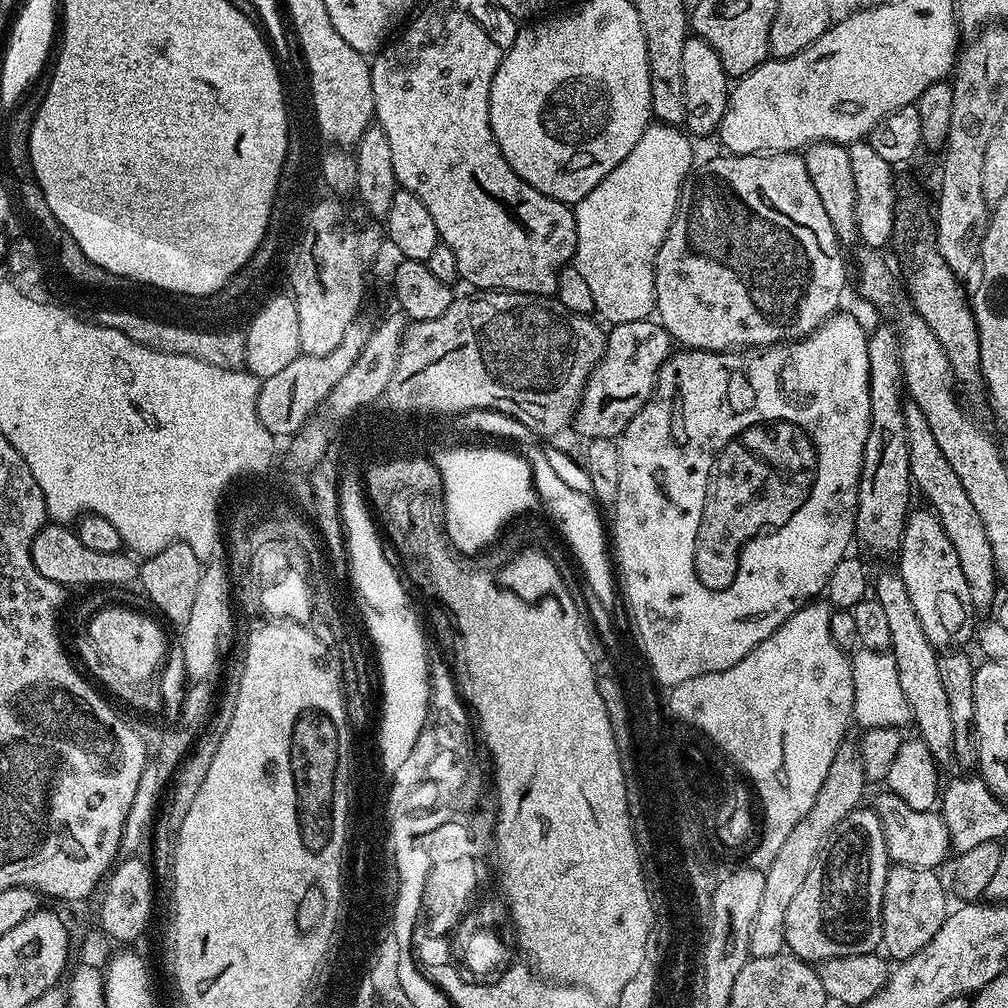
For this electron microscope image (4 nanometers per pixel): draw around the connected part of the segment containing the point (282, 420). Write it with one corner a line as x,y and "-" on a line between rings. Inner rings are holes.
357,318
354,322
350,322
349,328
346,329
346,338
342,338
342,342
338,342
335,350
330,350
330,354
321,356
301,354
298,358
294,358
294,362
290,362
290,366
286,366
286,370
270,374
270,378
263,380
260,393
256,395
256,409
262,426
266,426
266,430
270,430
270,434
277,438
295,436
305,427
312,411
327,401
330,390
334,390
334,386
342,382
350,366
358,362
358,354
362,354
362,346
366,346
372,329
371,323
367,324
364,318

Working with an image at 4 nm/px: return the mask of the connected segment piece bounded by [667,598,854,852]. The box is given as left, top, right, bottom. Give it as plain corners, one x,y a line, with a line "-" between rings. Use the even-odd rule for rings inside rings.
820,598
813,600
810,604
804,604
794,614
790,614
790,618
786,618
786,622
782,622
782,626
778,626
778,630
774,630
774,634
770,634
770,638
762,638
762,642
758,642
758,646
754,646
754,650
750,650
750,654
746,654
746,658
734,662
734,666
730,666
726,670
702,674
698,678
690,678
686,682
677,684
667,693
669,708
667,711
672,716
678,714
688,717
688,720
696,721
696,724
699,724
701,731
711,732
715,740
724,744
724,747
728,748
728,751
732,752
732,755
736,756
741,764
744,764
744,768
752,773
756,784
760,784
760,792
764,792
764,804
768,804
768,826
770,826
770,830
774,828
774,852
782,850
782,842
786,842
790,830
794,830
794,826
798,826
798,822
802,822
802,818
806,818
806,814
810,812
810,806
814,806
814,798
818,798
818,790
822,790
822,781
826,778
826,770
830,770
830,762
834,762
834,754
840,748
842,741
846,739
847,732
844,731
847,730
848,724
853,723
854,678
852,677
852,662
849,653
838,647
834,638
830,638
832,613
833,609

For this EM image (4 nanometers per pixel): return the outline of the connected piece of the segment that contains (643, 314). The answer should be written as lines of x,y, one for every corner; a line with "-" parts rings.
649,124
642,138
638,138
638,146
634,146
634,150
630,150
630,154
626,154
626,158
622,158
622,162
618,162
618,166
614,166
614,170
610,170
610,174
606,174
606,178
602,178
602,182
598,182
590,194
586,194
586,198
574,205
578,230
574,266
592,293
596,303
595,315
605,325
638,322
653,315
656,307
658,250
672,225
682,186
694,168
693,141
680,131
679,127
671,124

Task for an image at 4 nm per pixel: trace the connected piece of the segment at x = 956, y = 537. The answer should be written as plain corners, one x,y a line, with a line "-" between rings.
911,400
907,401
903,408
903,416
906,422
907,453
910,454
911,481
929,501
926,502
939,518
944,533
950,538
954,554
958,554
958,566
962,566
962,574
966,574
966,586
970,590
973,605
977,609
986,607
988,603
991,605
997,599
998,581
994,566
994,550
990,550
990,541
982,520
970,502
960,478
942,454
920,408

